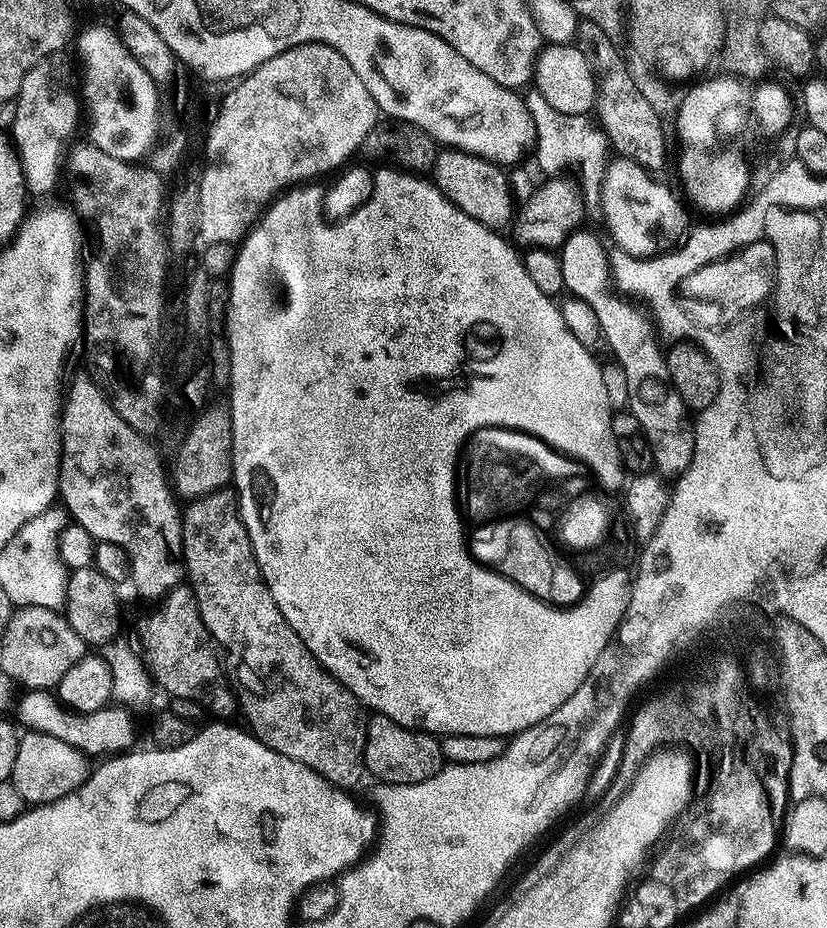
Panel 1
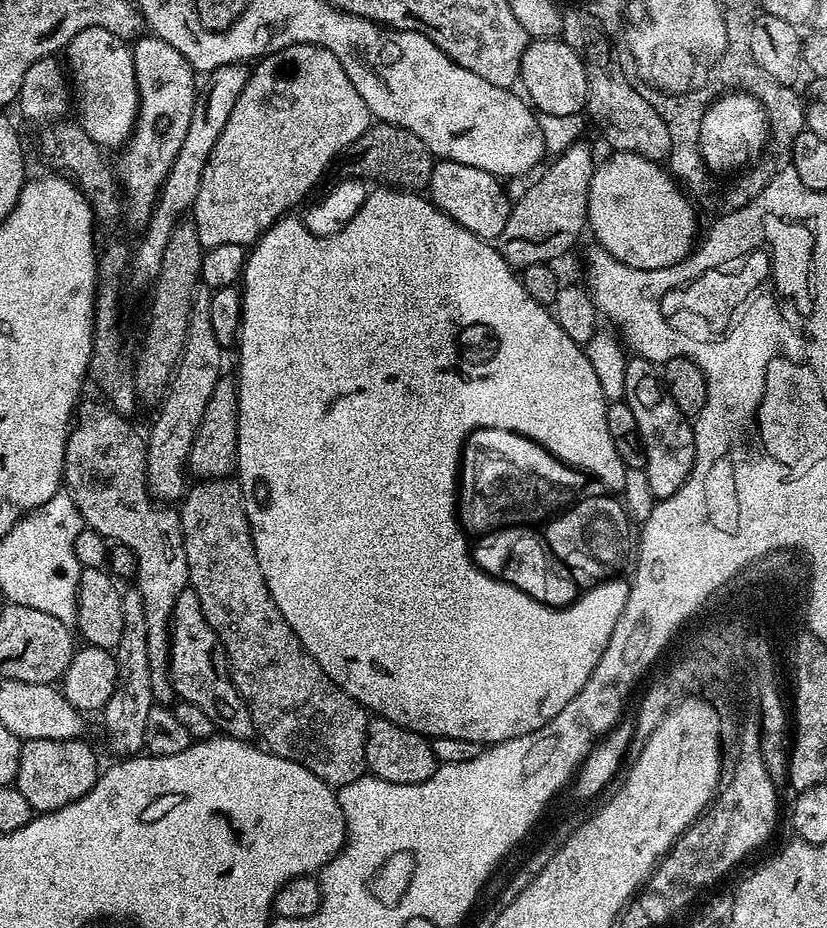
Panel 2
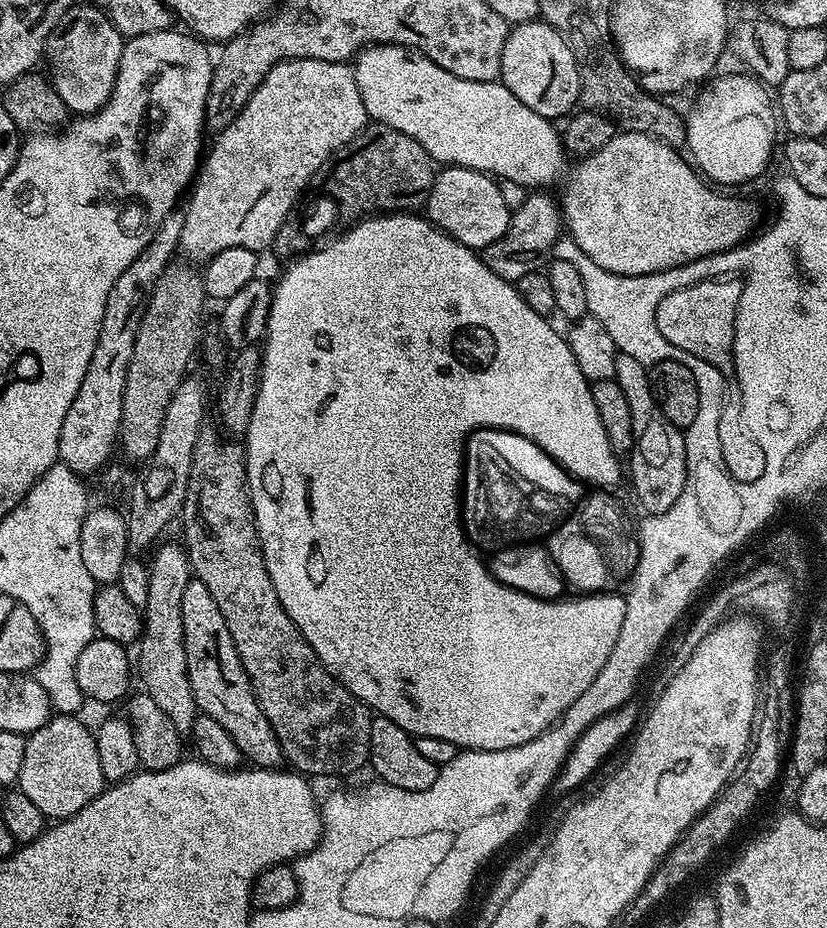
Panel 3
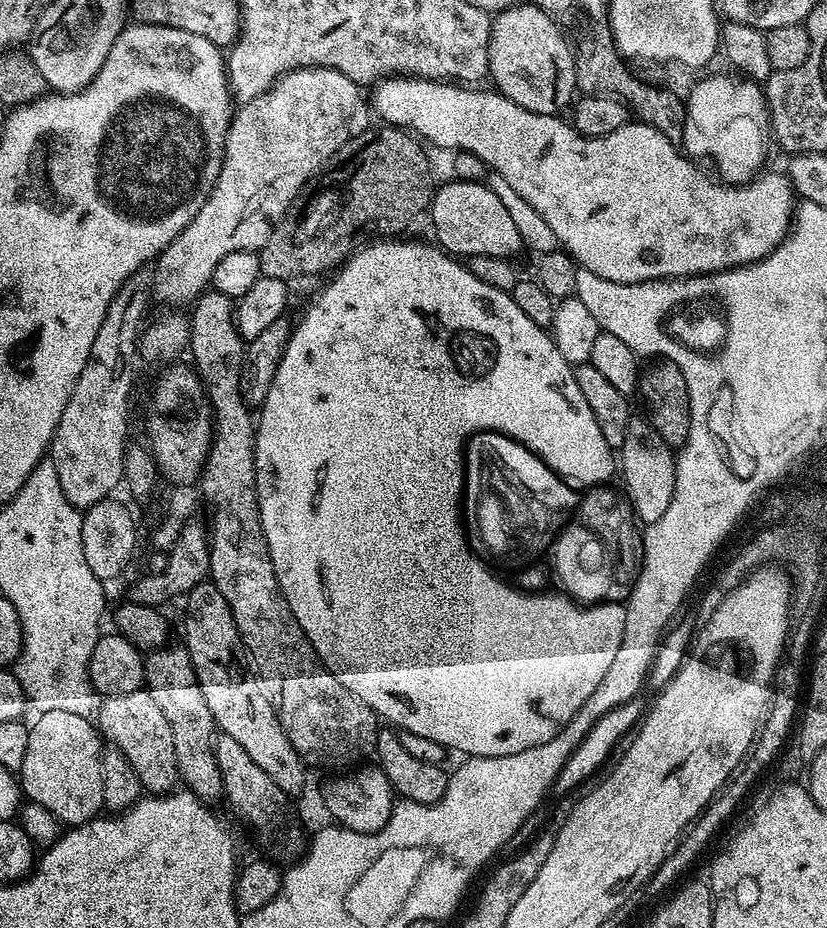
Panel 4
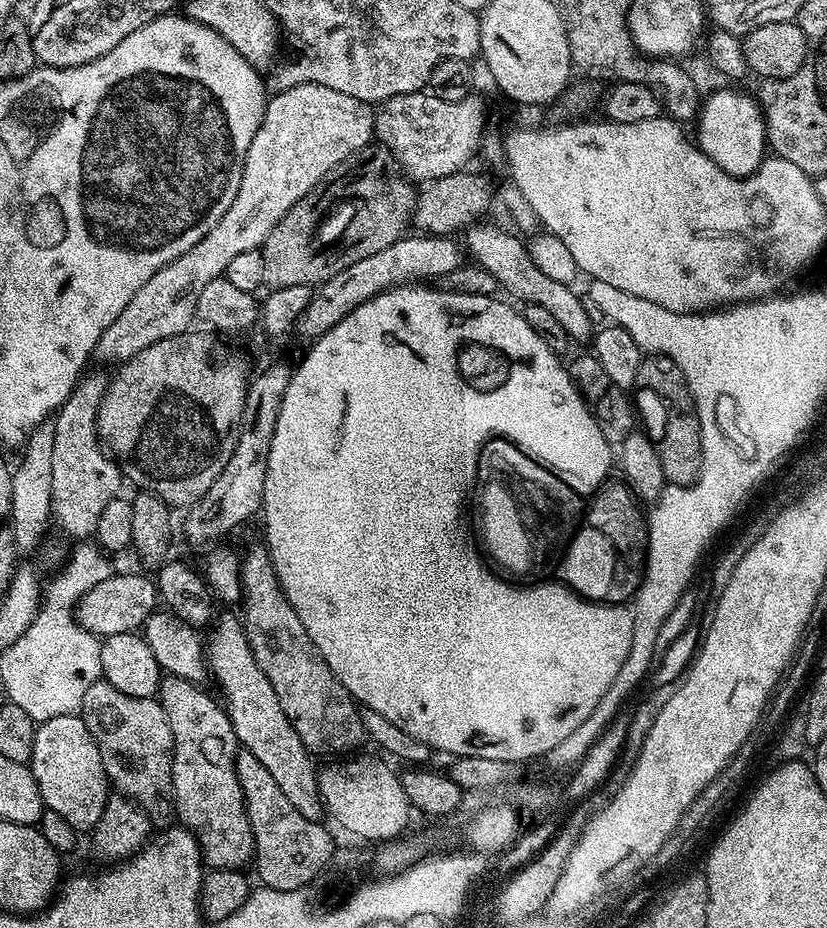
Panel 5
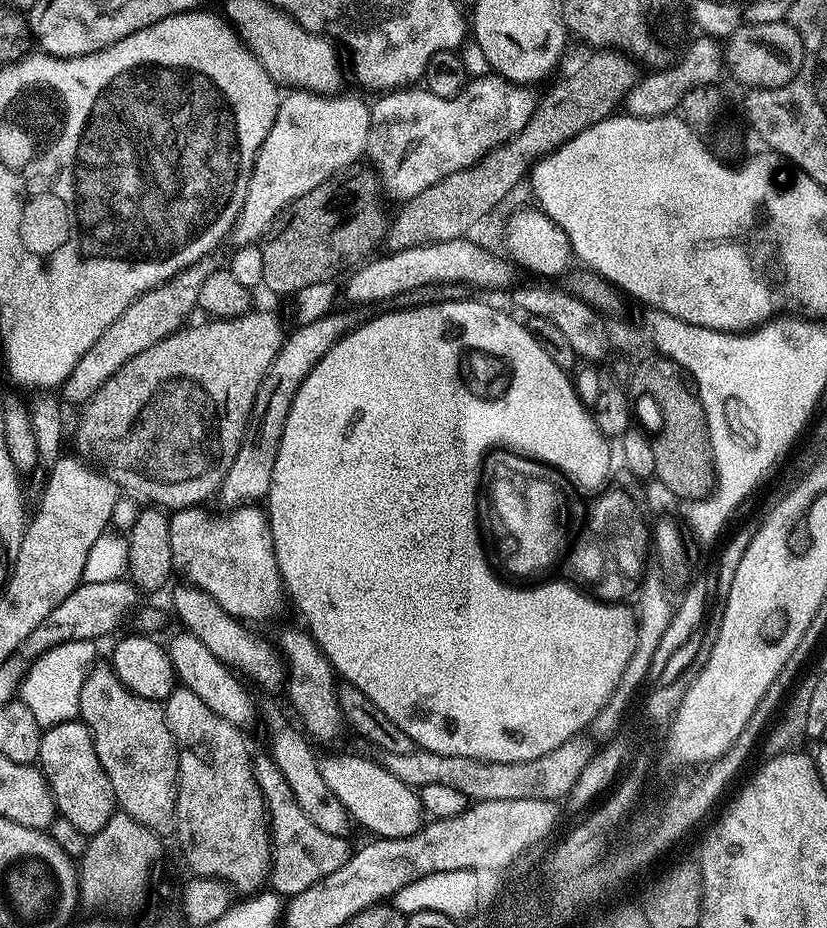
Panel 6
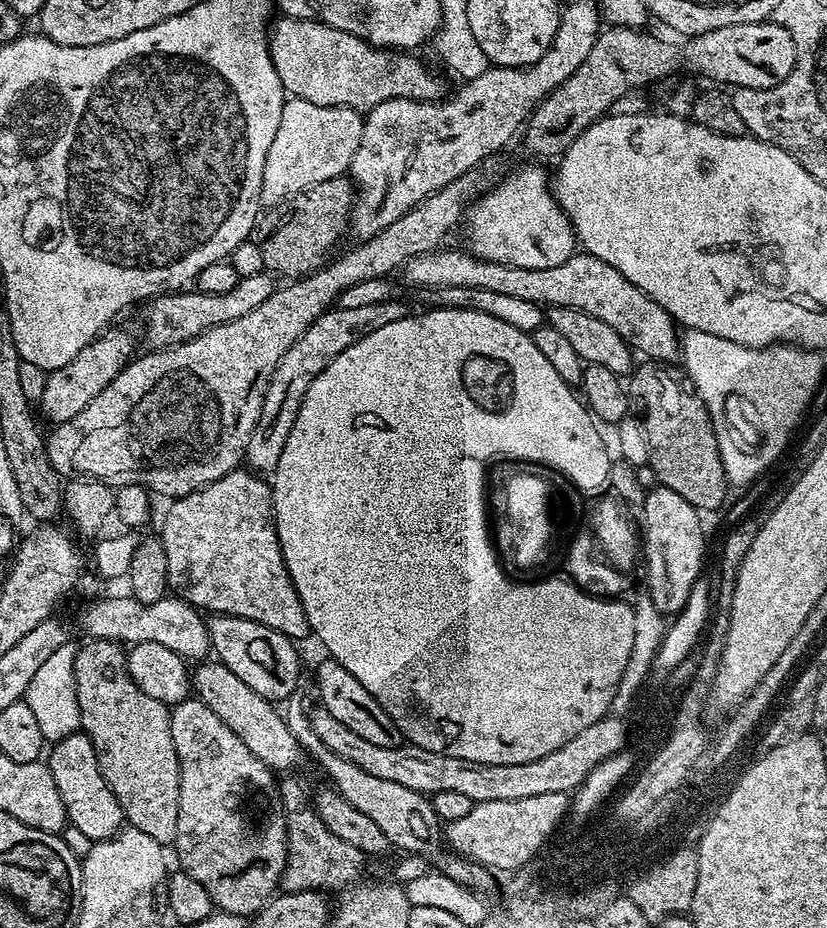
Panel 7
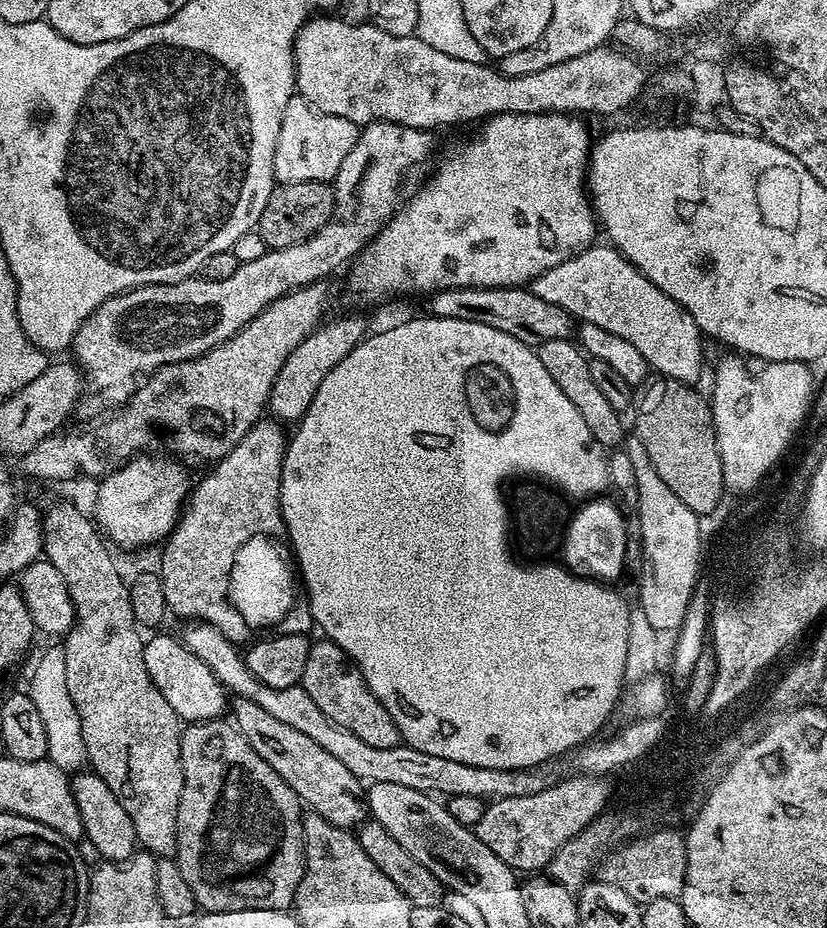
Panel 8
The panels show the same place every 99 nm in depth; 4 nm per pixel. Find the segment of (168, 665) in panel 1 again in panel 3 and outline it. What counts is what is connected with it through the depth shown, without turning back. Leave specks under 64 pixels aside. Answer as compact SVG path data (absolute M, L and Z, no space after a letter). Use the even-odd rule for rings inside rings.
M195 578L189 579L182 594L182 634L186 642L186 670L197 709L214 718L214 722L234 738L234 746L238 746L245 761L257 768L279 769L285 763L284 751L252 692L252 683L242 666L242 658L238 658L234 638L230 638L230 626L226 626L226 618L222 618L222 610L218 610L218 602L214 602L210 590Z

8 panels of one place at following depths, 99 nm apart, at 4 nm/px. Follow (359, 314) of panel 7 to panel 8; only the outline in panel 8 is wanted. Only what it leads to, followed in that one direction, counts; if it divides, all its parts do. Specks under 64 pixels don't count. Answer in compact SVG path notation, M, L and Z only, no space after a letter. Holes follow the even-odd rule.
M358 316L321 323L301 342L279 370L269 396L268 408L275 419L292 424L304 416L323 378L367 335L366 322Z

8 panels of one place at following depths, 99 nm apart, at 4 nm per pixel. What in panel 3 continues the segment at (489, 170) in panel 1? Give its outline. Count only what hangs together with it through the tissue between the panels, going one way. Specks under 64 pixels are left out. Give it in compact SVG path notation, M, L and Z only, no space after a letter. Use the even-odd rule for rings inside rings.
M448 166L437 171L436 181L428 195L426 216L460 244L473 250L490 246L507 234L512 215L502 198L499 183L489 173L459 166Z

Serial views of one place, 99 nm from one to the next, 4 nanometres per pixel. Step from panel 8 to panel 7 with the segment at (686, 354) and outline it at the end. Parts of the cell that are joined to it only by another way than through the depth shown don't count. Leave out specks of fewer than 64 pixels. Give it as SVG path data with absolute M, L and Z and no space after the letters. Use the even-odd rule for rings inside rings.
M437 250L425 256L415 256L402 269L403 279L416 288L441 288L442 286L466 286L478 290L494 290L513 298L523 298L541 306L573 308L586 314L594 314L606 326L618 330L625 342L637 353L652 362L669 362L680 356L682 343L678 325L672 315L654 298L647 296L630 278L626 278L614 266L587 254L574 254L562 262L562 266L549 268L523 268L502 262L478 259L471 253Z

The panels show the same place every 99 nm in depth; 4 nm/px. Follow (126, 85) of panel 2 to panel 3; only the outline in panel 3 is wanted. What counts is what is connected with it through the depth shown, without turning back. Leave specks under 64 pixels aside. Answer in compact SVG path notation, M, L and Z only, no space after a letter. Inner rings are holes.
M91 6L68 9L68 15L48 38L46 64L48 60L48 68L52 71L50 83L62 98L69 113L99 112L104 103L112 97L125 43L125 37L120 35L113 24L102 22L100 9Z

